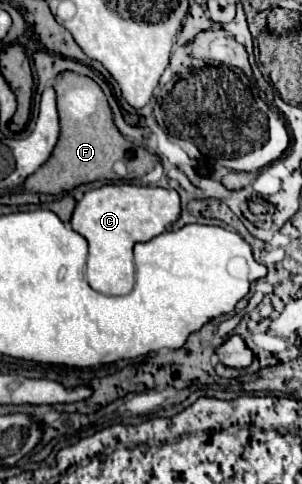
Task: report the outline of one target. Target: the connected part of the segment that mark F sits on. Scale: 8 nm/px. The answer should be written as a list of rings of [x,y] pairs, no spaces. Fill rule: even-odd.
[[[62,72],[54,82],[54,90],[58,96],[60,138],[48,162],[24,180],[24,190],[60,194],[94,180],[116,180],[118,174],[114,172],[114,164],[118,160],[126,162],[130,178],[140,178],[154,168],[158,156],[150,154],[144,148],[136,148],[130,140],[126,140],[120,134],[120,130],[114,126],[112,110],[106,102],[106,96],[92,78],[74,72]],[[128,150],[136,150],[134,160],[126,160]]]

